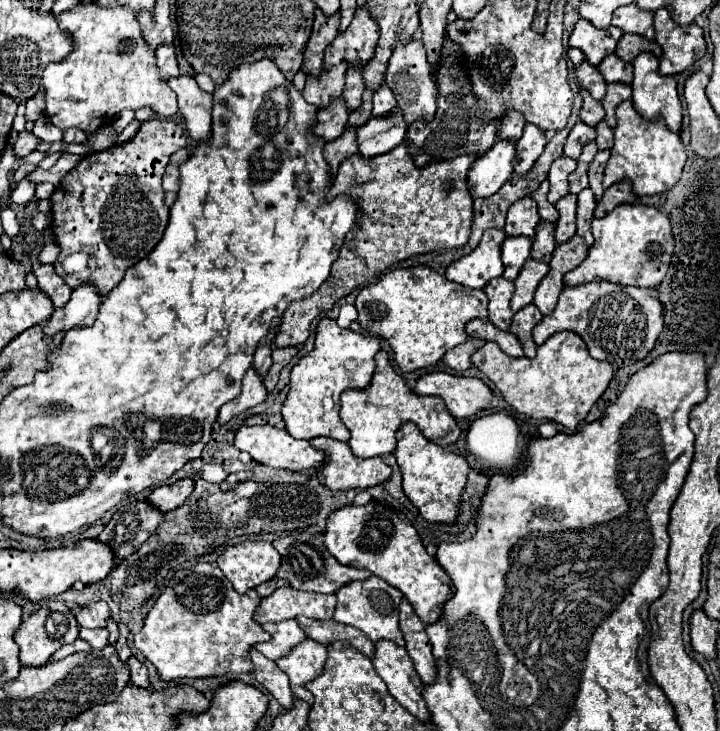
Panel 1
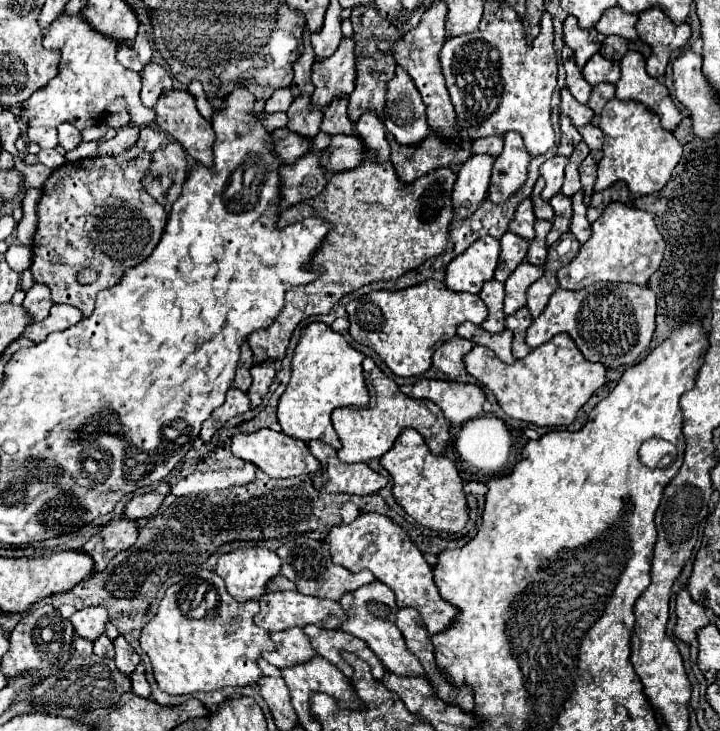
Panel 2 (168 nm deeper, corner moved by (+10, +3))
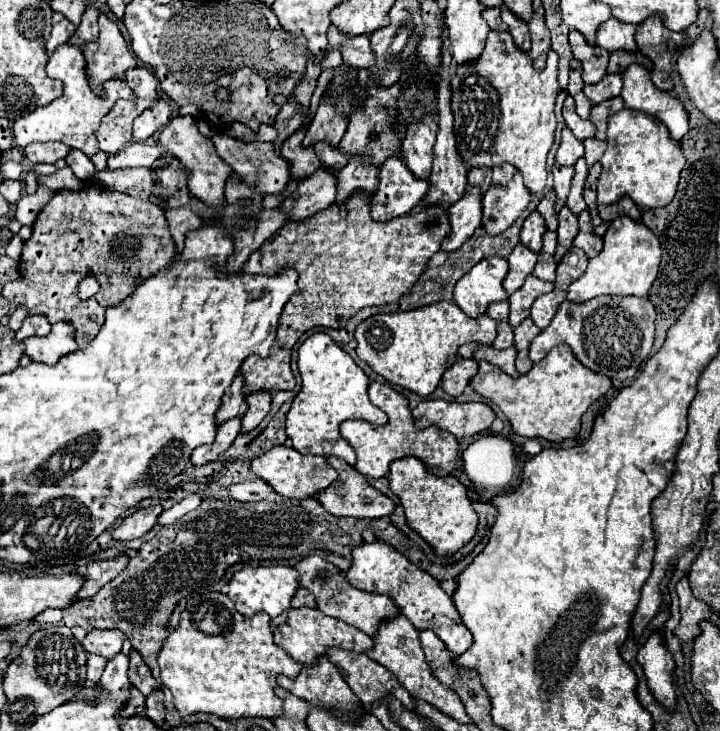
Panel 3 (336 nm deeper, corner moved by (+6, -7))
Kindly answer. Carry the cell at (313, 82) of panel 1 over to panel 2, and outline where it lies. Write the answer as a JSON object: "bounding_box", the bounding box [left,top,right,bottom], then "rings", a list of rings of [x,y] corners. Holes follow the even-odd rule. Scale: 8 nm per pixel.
{"bounding_box":[286,95,322,139],"rings":[[[300,95],[298,99],[294,99],[286,115],[288,115],[288,125],[286,125],[288,131],[308,137],[308,139],[314,139],[318,135],[320,121],[322,121],[322,109],[318,109],[318,113],[310,111],[308,95]]]}

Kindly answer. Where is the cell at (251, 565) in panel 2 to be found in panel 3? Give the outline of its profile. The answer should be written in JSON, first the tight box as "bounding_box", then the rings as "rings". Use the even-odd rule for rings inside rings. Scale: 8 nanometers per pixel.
{"bounding_box":[228,565,298,617],"rings":[[[246,565],[244,569],[236,571],[228,583],[228,597],[234,601],[236,609],[244,617],[252,617],[258,611],[268,613],[270,617],[278,617],[282,611],[290,607],[290,599],[298,587],[298,571],[294,567],[284,567],[284,565],[260,565],[260,567],[250,567]]]}

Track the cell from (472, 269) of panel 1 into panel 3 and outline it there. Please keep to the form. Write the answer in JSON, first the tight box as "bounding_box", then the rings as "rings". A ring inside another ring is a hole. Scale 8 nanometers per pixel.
{"bounding_box":[454,255,508,317],"rings":[[[492,255],[474,265],[454,287],[454,303],[468,315],[478,317],[486,313],[488,305],[494,301],[508,299],[502,289],[502,281],[508,273],[508,261],[504,257]]]}

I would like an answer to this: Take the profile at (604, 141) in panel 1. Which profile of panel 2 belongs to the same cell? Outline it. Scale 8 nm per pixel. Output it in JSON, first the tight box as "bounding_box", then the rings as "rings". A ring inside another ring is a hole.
{"bounding_box":[578,125,604,151],"rings":[[[586,125],[586,127],[580,127],[578,131],[580,131],[584,143],[590,147],[590,151],[598,151],[598,149],[602,149],[604,133],[602,133],[598,127],[594,127],[594,125]]]}

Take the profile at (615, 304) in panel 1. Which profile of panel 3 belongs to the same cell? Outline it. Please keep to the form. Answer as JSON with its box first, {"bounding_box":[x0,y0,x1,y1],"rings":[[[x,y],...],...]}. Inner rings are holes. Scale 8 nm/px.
{"bounding_box":[530,295,656,379],"rings":[[[600,295],[586,303],[564,301],[552,323],[532,341],[530,359],[542,361],[556,345],[570,345],[574,355],[588,369],[610,379],[632,379],[652,351],[656,335],[656,311],[650,299],[644,297],[610,297]]]}

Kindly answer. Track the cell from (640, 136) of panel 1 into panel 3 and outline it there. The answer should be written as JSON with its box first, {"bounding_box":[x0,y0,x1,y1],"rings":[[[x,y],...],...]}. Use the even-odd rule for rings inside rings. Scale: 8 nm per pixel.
{"bounding_box":[598,107,684,209],"rings":[[[628,107],[610,115],[608,119],[608,149],[602,155],[602,175],[598,179],[598,203],[616,203],[622,195],[628,195],[640,209],[666,207],[676,193],[680,171],[684,169],[684,155],[680,145],[670,139],[662,121],[644,113],[636,113]]]}

